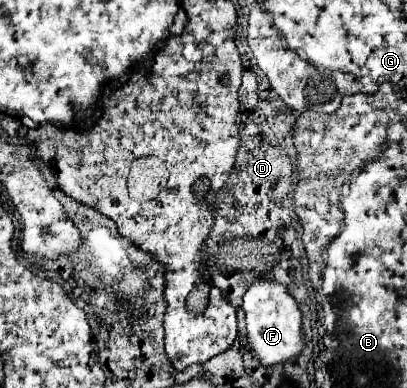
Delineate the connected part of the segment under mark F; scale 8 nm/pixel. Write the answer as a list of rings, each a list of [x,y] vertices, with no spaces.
[[[259,278],[251,282],[243,296],[243,310],[245,310],[247,338],[249,338],[251,350],[255,352],[255,358],[263,366],[287,362],[303,350],[305,344],[301,338],[301,310],[295,298],[287,292],[287,286],[271,278]]]

